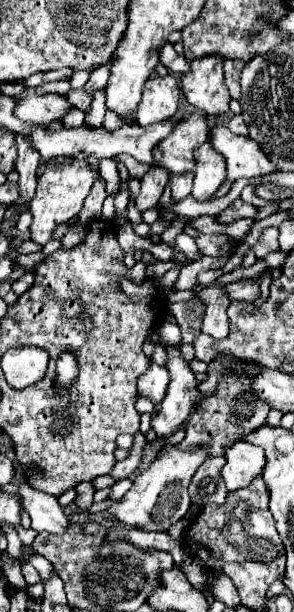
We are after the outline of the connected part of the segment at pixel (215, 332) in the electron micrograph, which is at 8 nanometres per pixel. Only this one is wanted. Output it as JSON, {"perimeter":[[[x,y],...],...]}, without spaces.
{"perimeter":[[[212,285],[212,287],[204,289],[202,293],[198,293],[198,297],[206,305],[206,317],[204,317],[204,323],[202,323],[202,333],[206,333],[214,339],[228,337],[226,309],[228,309],[230,301],[224,293],[224,285]]]}

